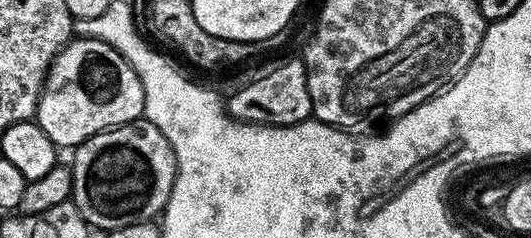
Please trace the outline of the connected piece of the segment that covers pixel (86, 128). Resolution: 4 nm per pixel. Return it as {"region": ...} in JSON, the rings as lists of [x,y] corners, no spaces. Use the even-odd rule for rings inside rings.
{"region":[[[82,39],[68,40],[57,53],[39,96],[37,123],[60,149],[74,149],[106,128],[132,124],[143,116],[143,87],[127,59],[105,42]]]}

